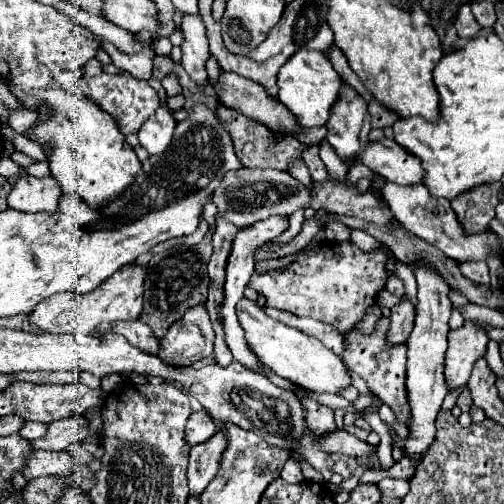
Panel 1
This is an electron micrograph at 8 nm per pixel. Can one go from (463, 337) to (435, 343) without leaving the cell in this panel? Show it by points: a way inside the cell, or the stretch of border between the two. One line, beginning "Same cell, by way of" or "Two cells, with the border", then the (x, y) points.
Two cells, with the border (449, 391), (447, 389), (447, 384), (445, 383), (444, 356), (448, 347), (447, 337), (450, 331)

